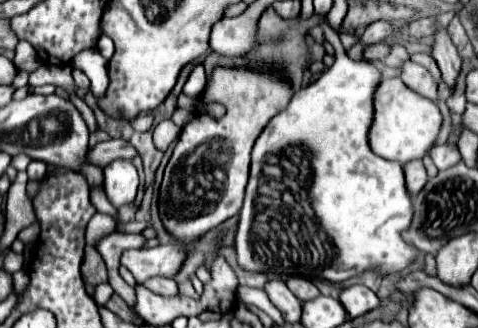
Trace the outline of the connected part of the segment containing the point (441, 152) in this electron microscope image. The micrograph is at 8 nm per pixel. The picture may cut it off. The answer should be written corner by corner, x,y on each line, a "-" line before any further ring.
443,143
443,145
431,149
431,159
433,159
433,163
437,165
437,169
443,171
443,169
453,167
455,163
459,163
459,161
461,161
461,155
459,155
459,151
457,151
457,145

